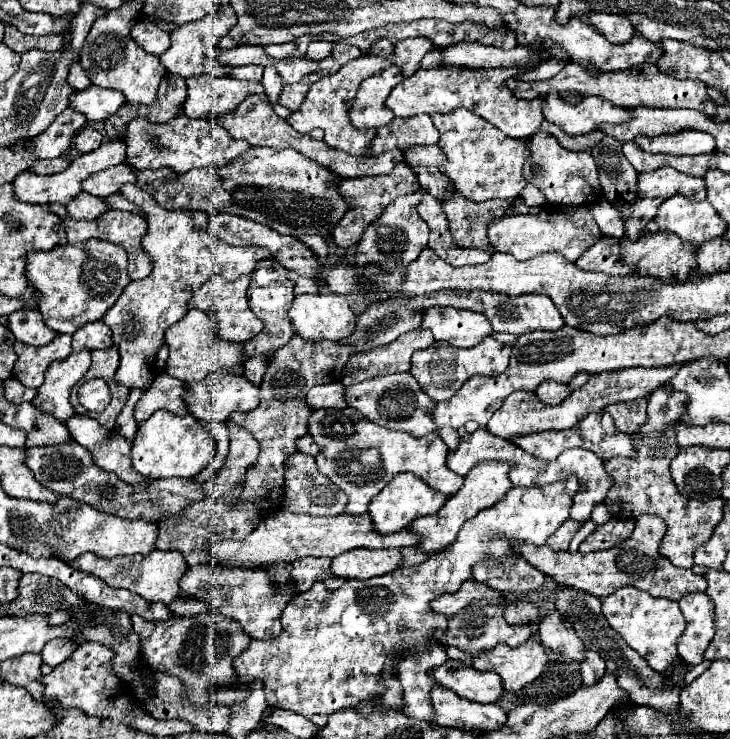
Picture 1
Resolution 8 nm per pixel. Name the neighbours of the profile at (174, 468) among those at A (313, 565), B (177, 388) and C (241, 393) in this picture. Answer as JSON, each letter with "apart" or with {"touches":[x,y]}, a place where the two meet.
{"A":"apart","B":{"touches":[165,410]},"C":{"touches":[194,416]}}

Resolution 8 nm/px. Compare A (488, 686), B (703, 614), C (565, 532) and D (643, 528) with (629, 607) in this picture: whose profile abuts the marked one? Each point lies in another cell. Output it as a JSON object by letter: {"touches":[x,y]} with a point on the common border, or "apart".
{"A":"apart","B":{"touches":[684,628]},"C":"apart","D":{"touches":[639,589]}}

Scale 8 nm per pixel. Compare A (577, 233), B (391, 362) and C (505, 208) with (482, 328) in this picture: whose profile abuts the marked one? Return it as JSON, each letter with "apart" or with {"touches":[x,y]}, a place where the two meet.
{"A":"apart","B":{"touches":[429,332]},"C":"apart"}

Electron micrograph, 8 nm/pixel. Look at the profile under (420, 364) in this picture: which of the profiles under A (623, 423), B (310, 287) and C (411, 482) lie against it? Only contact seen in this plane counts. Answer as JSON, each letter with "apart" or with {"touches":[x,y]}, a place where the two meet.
{"A":"apart","B":"apart","C":"apart"}

